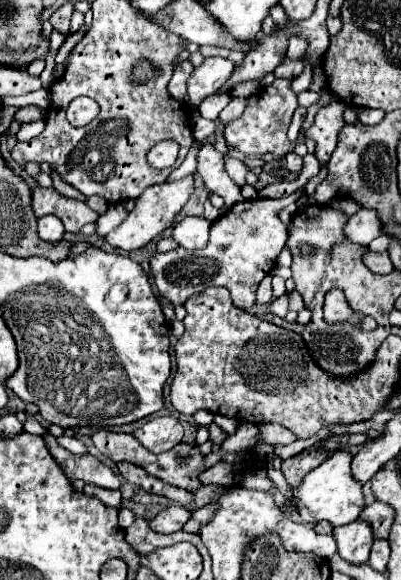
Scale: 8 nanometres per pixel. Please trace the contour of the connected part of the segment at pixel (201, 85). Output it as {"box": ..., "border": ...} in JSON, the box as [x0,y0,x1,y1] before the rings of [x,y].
{"box":[187,57,233,105],"border":[[[207,57],[199,67],[193,69],[193,75],[187,83],[187,93],[191,97],[191,105],[199,105],[205,97],[219,91],[219,87],[233,73],[233,61],[225,57]]]}

